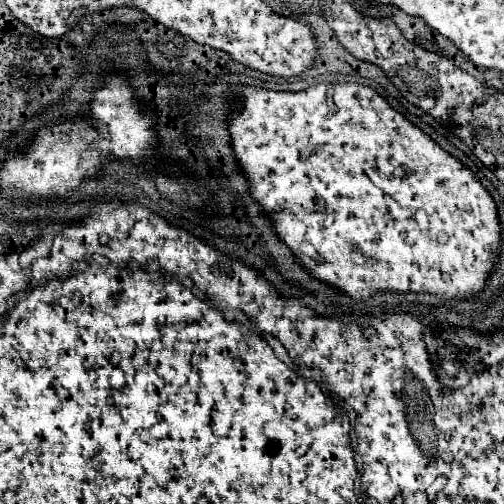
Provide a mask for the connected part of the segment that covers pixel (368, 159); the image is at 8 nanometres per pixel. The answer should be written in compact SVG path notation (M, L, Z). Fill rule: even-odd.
M317 84L305 92L269 92L257 88L243 88L247 94L247 104L235 108L229 118L229 132L233 152L243 168L245 178L251 184L253 198L269 212L279 238L291 248L295 256L299 256L301 264L313 272L315 278L343 290L355 298L367 298L377 290L413 290L413 292L433 292L445 294L449 298L455 296L471 296L473 292L483 290L483 284L493 268L493 258L497 256L501 244L501 224L497 218L497 208L493 198L487 194L483 184L475 178L475 174L465 168L457 158L439 148L427 134L415 128L405 116L395 112L385 98L381 98L373 88L361 84L335 84L335 94L331 84ZM305 246L313 246L319 260L311 260L303 250Z

